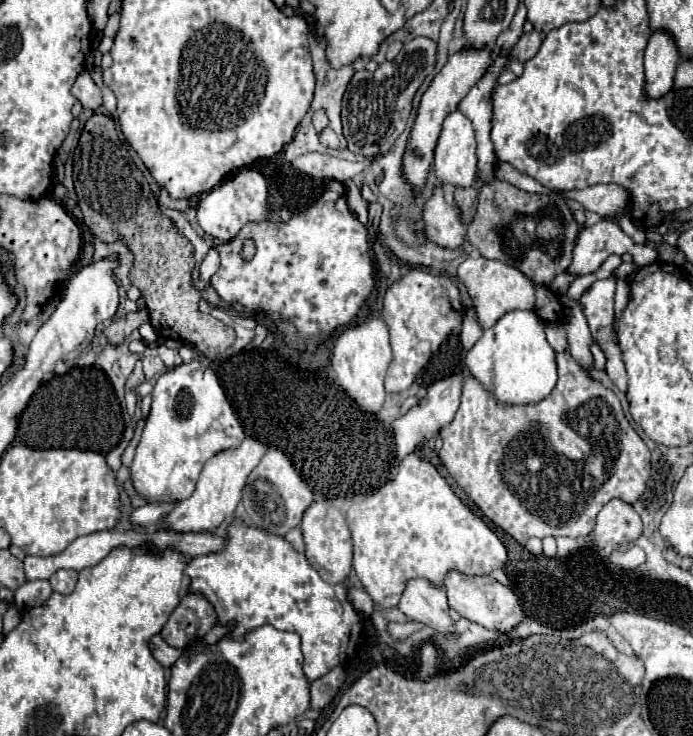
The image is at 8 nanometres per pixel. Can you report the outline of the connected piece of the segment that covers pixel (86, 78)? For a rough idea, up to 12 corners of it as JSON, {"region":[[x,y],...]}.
{"region":[[87,71],[79,73],[71,93],[85,109],[103,103],[101,89]]}

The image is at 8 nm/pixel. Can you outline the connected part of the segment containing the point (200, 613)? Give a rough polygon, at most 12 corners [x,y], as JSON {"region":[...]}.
{"region":[[187,593],[161,629],[183,649],[217,623],[215,607]]}

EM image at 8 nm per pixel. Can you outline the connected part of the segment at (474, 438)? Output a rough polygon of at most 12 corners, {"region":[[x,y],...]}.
{"region":[[557,353],[545,401],[463,377],[439,433],[457,485],[525,545],[635,503],[651,453]]}

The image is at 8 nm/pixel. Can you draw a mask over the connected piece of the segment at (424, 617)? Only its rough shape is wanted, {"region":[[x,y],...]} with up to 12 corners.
{"region":[[413,579],[399,603],[413,621],[455,635],[445,591]]}

